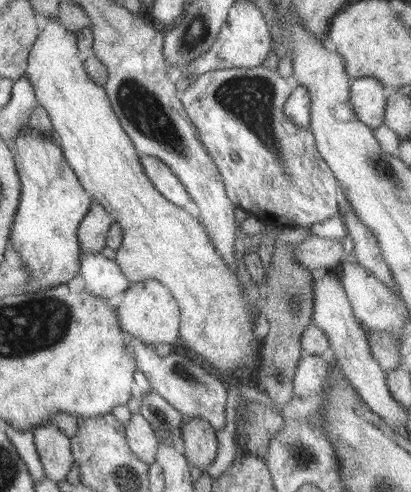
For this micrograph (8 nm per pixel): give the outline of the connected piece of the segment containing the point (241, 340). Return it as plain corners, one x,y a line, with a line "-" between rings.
57,17
48,19
31,47
25,78
31,81
40,106
51,117
54,141
63,149
79,182
123,229
122,243
115,250
114,261
131,283
155,279
166,286
180,308
180,349
206,367
217,370
221,379
228,382
237,380
233,370
245,368
245,365
257,366
261,342
251,324
254,316
242,295
242,282
222,259
199,219
169,202
147,178
138,150
123,130
105,87
91,80
84,61
79,58
77,34
67,30

